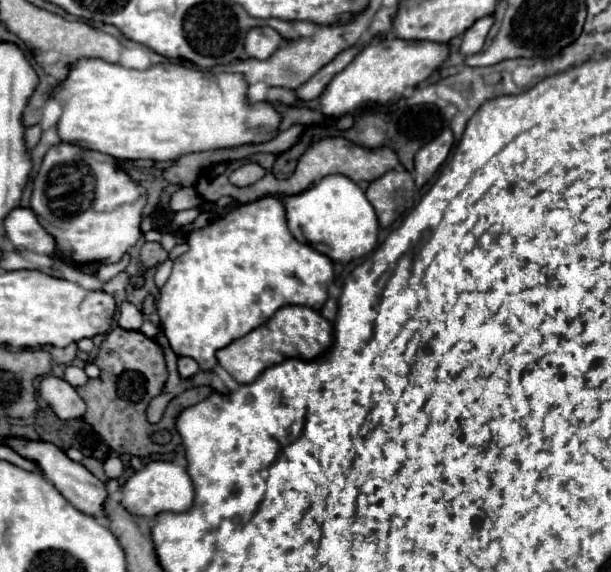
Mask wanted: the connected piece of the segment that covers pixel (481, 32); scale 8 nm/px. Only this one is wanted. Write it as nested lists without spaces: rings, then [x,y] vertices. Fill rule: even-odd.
[[[484,16],[470,30],[466,30],[464,38],[460,42],[460,52],[464,56],[472,56],[472,54],[480,52],[482,46],[484,46],[484,40],[486,40],[486,34],[488,34],[490,26],[492,26],[492,16]]]

